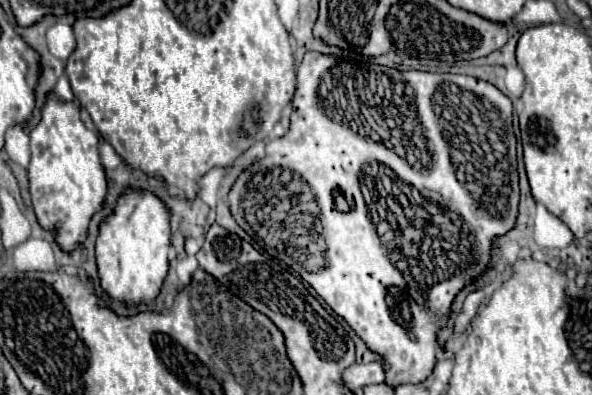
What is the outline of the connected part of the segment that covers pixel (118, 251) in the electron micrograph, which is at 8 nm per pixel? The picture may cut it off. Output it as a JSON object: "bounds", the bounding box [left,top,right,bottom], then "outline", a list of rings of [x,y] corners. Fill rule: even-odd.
{"bounds":[97,191,169,307],"outline":[[[127,191],[121,195],[117,209],[101,225],[97,237],[97,269],[101,289],[111,301],[125,307],[153,303],[167,277],[169,253],[169,209],[151,193]]]}

